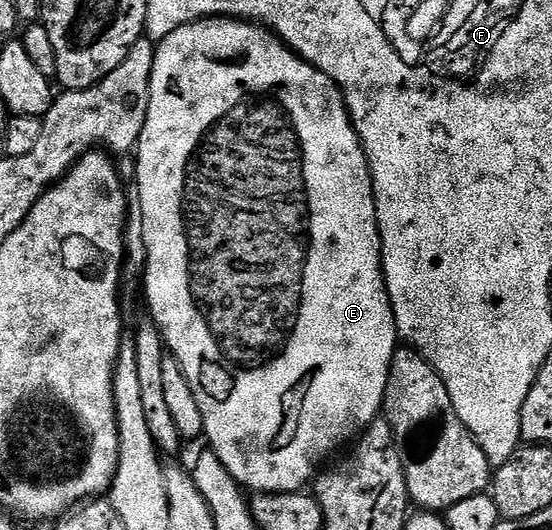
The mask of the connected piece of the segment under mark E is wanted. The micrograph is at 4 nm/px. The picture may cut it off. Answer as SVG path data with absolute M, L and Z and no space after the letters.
M206 18L197 20L194 24L184 24L175 29L167 38L156 45L157 53L151 70L151 102L147 106L147 122L143 126L143 134L135 149L137 156L137 196L141 199L141 236L145 239L145 300L149 303L148 315L161 332L168 355L177 361L183 370L191 392L195 394L195 402L199 402L199 410L203 413L203 436L208 447L218 455L220 462L227 468L231 477L235 478L241 487L250 493L258 492L299 492L318 475L321 463L332 452L337 452L345 443L356 441L369 424L378 419L385 403L387 378L391 370L393 356L399 347L399 337L395 318L391 310L391 298L387 294L385 274L381 265L381 231L377 225L375 210L375 194L373 179L365 151L361 145L361 136L355 130L353 119L345 105L341 89L327 74L323 74L306 60L302 60L292 48L267 28L260 27L247 20L232 18Z

